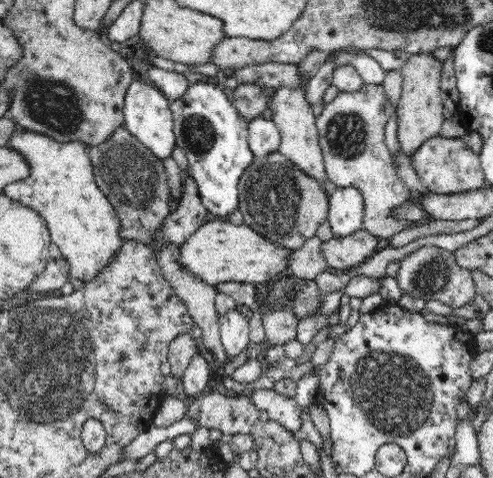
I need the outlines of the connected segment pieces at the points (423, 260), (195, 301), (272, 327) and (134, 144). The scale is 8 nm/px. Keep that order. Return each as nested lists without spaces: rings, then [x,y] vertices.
[[[424,245],[396,262],[398,270],[395,275],[397,285],[402,295],[408,294],[413,298],[427,300],[440,300],[452,308],[464,308],[465,304],[472,302],[476,292],[475,283],[470,271],[460,264],[458,257],[454,258],[450,251],[434,245]]]
[[[166,245],[161,251],[157,252],[157,257],[166,282],[171,284],[176,296],[186,303],[188,312],[202,329],[202,342],[216,356],[216,360],[222,362],[222,367],[224,367],[224,364],[228,364],[228,357],[224,353],[224,347],[222,347],[222,341],[220,340],[220,319],[218,313],[216,313],[216,307],[214,307],[214,296],[216,296],[217,289],[204,283],[202,279],[194,277],[192,273],[180,269],[180,265],[178,265],[178,247],[176,245]]]
[[[274,310],[268,311],[262,316],[265,339],[262,342],[248,341],[244,351],[245,360],[256,359],[266,349],[284,345],[296,338],[298,319],[292,311]]]
[[[120,124],[104,142],[86,142],[84,146],[94,169],[94,182],[116,211],[118,225],[121,226],[120,237],[123,241],[134,239],[146,244],[152,242],[162,226],[162,220],[171,212],[170,204],[167,203],[167,172],[162,159],[132,136],[123,124]]]

